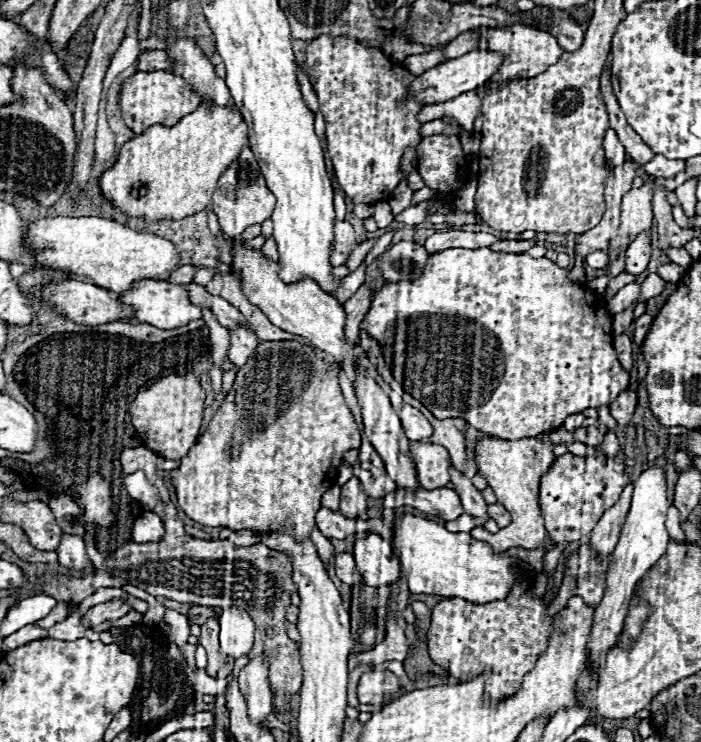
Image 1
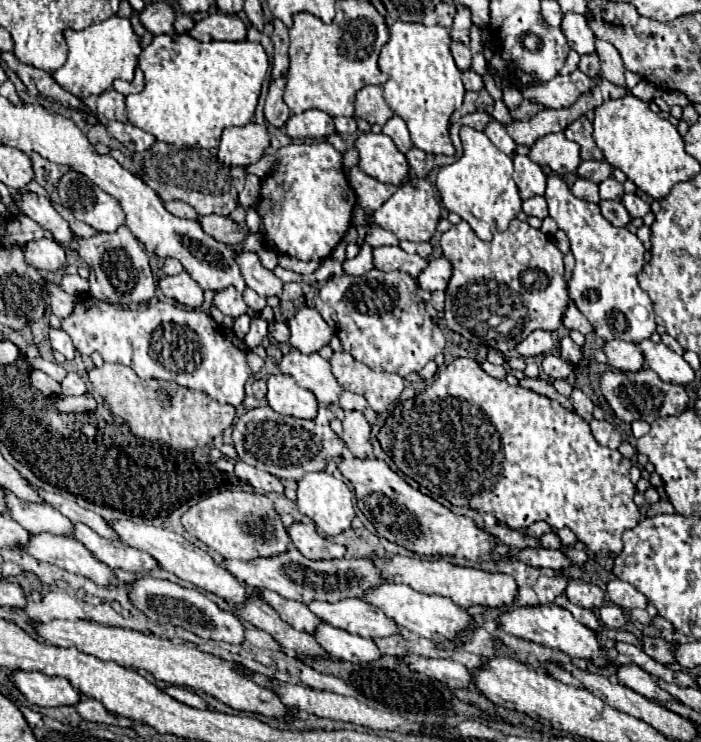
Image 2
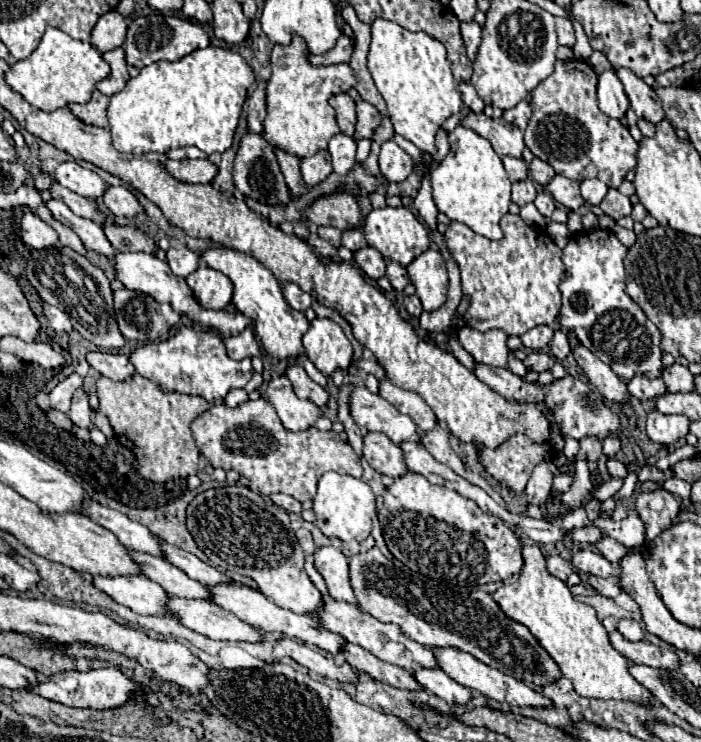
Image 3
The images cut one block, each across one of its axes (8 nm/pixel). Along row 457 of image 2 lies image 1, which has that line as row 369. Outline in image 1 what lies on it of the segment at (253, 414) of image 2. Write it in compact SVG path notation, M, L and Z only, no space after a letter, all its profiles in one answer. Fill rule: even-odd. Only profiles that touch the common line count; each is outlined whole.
M290 340L260 342L256 356L252 354L248 362L238 368L236 382L214 412L216 416L212 416L208 430L194 442L180 466L164 476L166 482L172 482L178 506L184 514L204 526L256 532L274 532L290 518L294 526L292 534L298 540L308 538L314 528L320 498L336 482L334 476L342 464L342 454L350 448L360 448L360 432L342 398L338 376L332 372L336 372L336 364L326 362L316 348ZM234 406L234 418L228 418Z

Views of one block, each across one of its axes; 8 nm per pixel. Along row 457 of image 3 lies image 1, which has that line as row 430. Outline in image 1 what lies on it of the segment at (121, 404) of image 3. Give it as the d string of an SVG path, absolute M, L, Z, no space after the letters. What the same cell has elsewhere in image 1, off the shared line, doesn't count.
M188 372L184 376L170 374L154 382L148 390L140 392L132 404L128 404L128 414L132 416L132 426L146 448L166 460L182 460L198 438L202 426L206 392L198 378Z

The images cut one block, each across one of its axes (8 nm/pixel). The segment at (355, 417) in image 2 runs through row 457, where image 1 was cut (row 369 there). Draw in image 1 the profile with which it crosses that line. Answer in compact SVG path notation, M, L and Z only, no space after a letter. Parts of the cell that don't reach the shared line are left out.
M364 360L358 362L356 368L356 378L354 378L354 392L356 400L362 406L362 420L364 420L364 436L366 440L376 448L380 458L384 460L388 476L402 488L416 488L418 478L416 478L416 468L410 458L410 440L406 438L398 414L392 410L388 394L384 388L376 382L376 372L364 364Z

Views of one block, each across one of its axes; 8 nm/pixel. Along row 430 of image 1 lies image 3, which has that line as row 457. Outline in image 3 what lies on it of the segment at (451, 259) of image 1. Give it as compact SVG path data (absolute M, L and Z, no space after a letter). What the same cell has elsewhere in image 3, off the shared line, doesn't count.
M514 434L508 442L494 450L480 448L480 458L484 468L504 486L522 494L528 482L528 476L544 456L552 458L554 452L548 452L548 444L534 444L524 434Z

